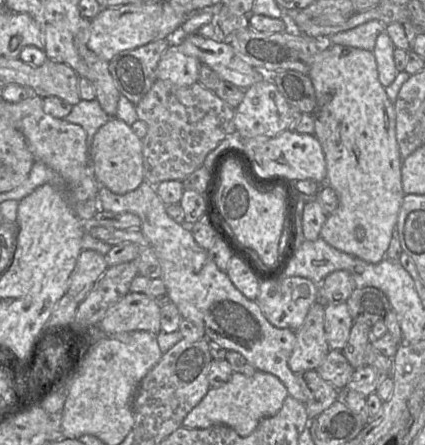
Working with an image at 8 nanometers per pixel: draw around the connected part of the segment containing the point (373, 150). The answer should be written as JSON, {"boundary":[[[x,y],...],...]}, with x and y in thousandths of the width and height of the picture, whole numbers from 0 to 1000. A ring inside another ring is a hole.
{"boundary":[[[767,97],[760,110],[739,128],[739,139],[729,151],[725,169],[736,187],[744,213],[744,245],[736,254],[741,265],[741,294],[736,303],[751,315],[762,339],[769,411],[788,425],[798,445],[798,463],[786,479],[769,488],[767,499],[758,508],[753,535],[762,537],[776,553],[814,571],[847,580],[861,589],[892,591],[908,580],[922,526],[934,503],[939,472],[953,440],[944,396],[951,357],[944,353],[932,312],[932,252],[927,229],[913,220],[906,196],[892,182],[887,142],[878,117],[864,112]]]}

